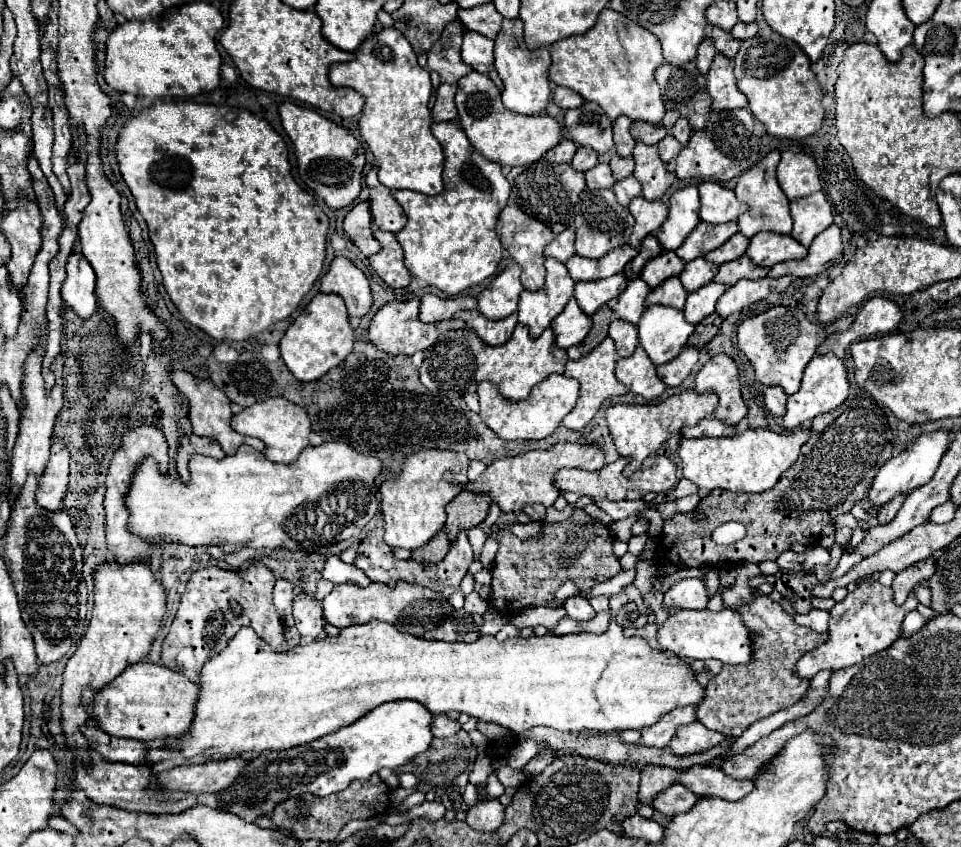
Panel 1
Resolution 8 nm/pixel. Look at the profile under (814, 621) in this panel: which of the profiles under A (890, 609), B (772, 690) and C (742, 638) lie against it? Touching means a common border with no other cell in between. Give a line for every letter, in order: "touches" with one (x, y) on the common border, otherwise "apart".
A: touches (827, 621)
B: touches (801, 624)
C: apart

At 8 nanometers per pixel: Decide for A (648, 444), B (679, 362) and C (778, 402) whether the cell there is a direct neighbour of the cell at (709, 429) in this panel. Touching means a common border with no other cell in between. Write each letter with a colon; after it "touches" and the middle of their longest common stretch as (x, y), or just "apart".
A: touches (695, 424)
B: apart
C: apart

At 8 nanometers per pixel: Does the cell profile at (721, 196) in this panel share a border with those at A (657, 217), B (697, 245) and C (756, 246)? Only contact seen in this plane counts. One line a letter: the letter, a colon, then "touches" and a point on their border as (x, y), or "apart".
A: apart
B: touches (719, 223)
C: apart

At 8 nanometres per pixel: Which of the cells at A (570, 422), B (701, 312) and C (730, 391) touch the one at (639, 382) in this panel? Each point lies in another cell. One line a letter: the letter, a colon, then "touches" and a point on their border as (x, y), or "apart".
A: touches (616, 376)
B: apart
C: apart

